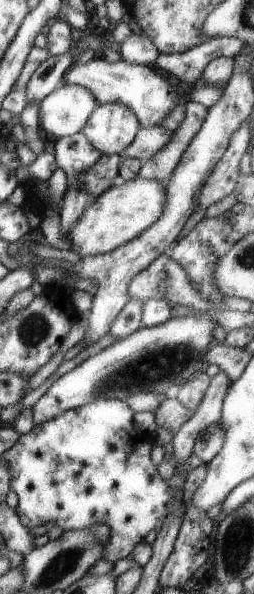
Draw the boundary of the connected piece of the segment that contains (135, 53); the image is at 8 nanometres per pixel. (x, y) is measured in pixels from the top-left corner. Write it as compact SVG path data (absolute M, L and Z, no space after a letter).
M131 31L116 48L124 61L152 68L154 68L156 56L159 54L152 40L144 32L138 34Z

